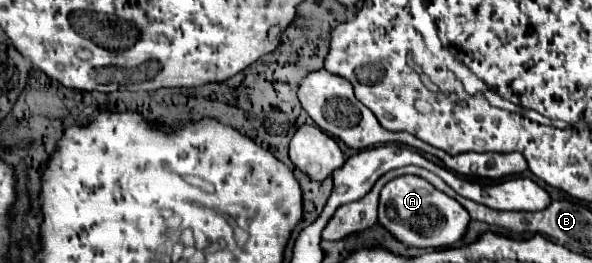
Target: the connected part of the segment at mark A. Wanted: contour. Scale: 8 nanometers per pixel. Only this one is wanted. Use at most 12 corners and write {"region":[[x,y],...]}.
{"region":[[426,179],[384,185],[378,221],[408,247],[446,247],[470,215]]}

